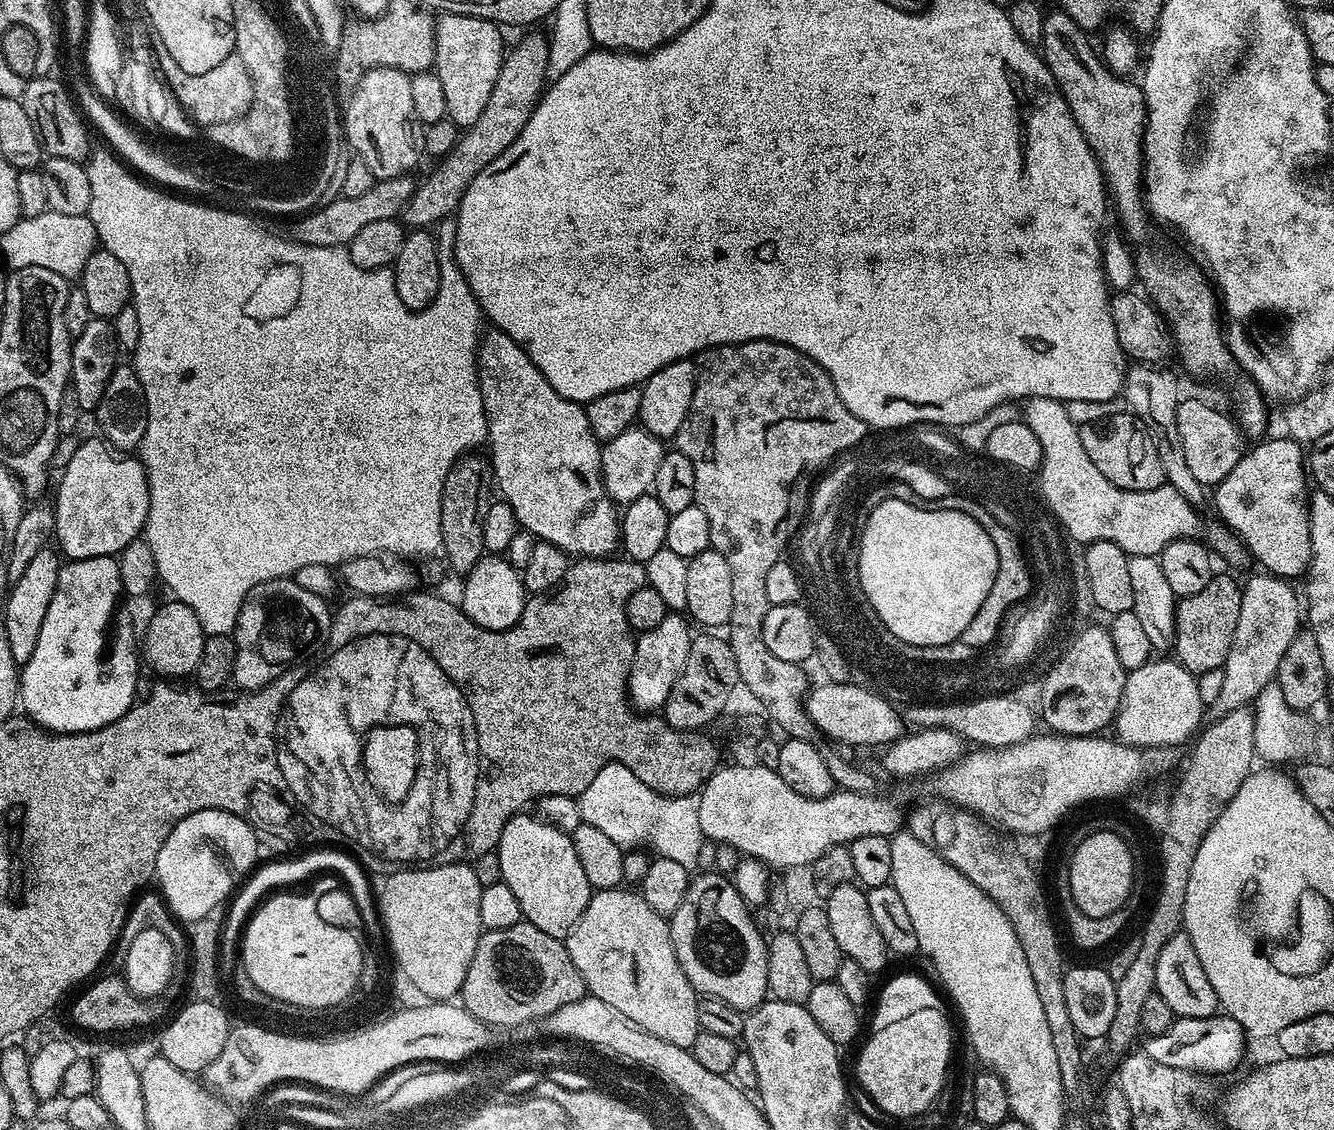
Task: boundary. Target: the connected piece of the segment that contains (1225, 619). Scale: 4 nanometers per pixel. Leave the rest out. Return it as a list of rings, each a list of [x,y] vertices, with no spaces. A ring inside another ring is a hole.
[[[1216,574],[1210,582],[1206,582],[1203,590],[1198,590],[1198,594],[1190,594],[1177,603],[1174,656],[1187,672],[1199,674],[1223,668],[1226,654],[1230,654],[1230,642],[1234,642],[1239,610],[1242,608],[1241,587],[1240,580]]]

